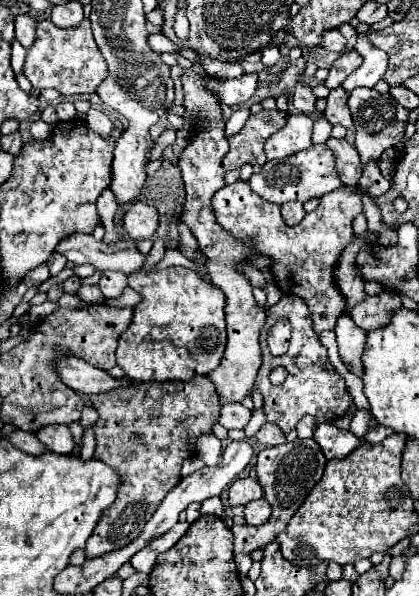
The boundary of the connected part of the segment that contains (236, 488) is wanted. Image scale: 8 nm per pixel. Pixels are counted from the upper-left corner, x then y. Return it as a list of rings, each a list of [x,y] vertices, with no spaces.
[[[237,478],[229,486],[229,504],[231,506],[245,506],[251,500],[263,498],[263,488],[255,478]]]

